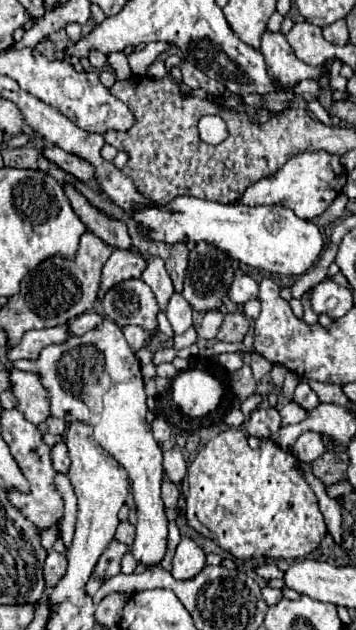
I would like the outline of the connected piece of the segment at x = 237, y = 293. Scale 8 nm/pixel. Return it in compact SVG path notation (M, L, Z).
M236 274L234 282L228 290L228 298L234 304L246 304L248 300L252 300L256 296L258 296L258 282L246 274Z

